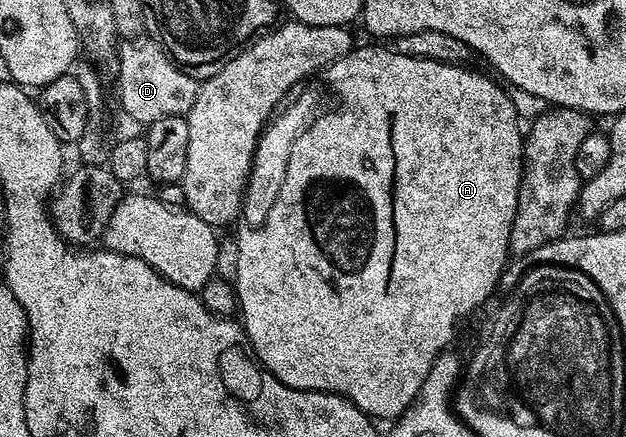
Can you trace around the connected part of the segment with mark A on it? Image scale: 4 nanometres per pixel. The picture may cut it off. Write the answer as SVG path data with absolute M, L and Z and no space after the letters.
M364 46L361 50L360 47L353 48L349 54L336 59L326 68L328 86L340 97L340 103L337 104L336 110L330 111L329 114L326 114L326 112L321 113L302 132L302 136L299 136L293 150L290 152L289 164L286 165L286 176L282 183L281 192L279 192L278 198L274 202L274 208L270 209L270 214L266 217L265 222L256 229L242 229L243 231L236 238L236 282L234 281L234 289L238 303L238 318L243 325L247 345L250 347L256 361L282 384L286 384L295 390L317 390L327 394L341 394L342 397L353 402L363 414L368 415L373 420L381 420L380 418L399 419L400 415L406 413L409 406L419 396L422 384L437 358L449 349L448 331L453 315L473 302L477 302L480 307L483 307L487 303L487 298L495 292L496 286L498 290L501 285L502 275L505 273L510 261L508 245L510 244L510 232L514 224L514 216L518 208L520 179L524 173L525 135L522 133L522 126L520 130L520 118L516 115L516 106L512 103L511 96L507 94L509 91L499 81L496 81L497 83L491 82L486 75L475 74L474 71L463 70L463 68L464 66L460 64L452 65L450 63L438 63L434 60L411 58L408 55L397 53L392 48L383 50L380 46Z

